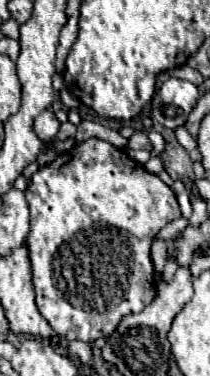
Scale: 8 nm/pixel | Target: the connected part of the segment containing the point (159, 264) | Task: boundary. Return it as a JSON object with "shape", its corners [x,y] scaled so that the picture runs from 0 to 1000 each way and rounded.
{"shape":[[[748,628],[733,630],[719,654],[719,689],[738,723],[776,723],[776,713],[795,697],[795,660],[800,654],[776,636]]]}

